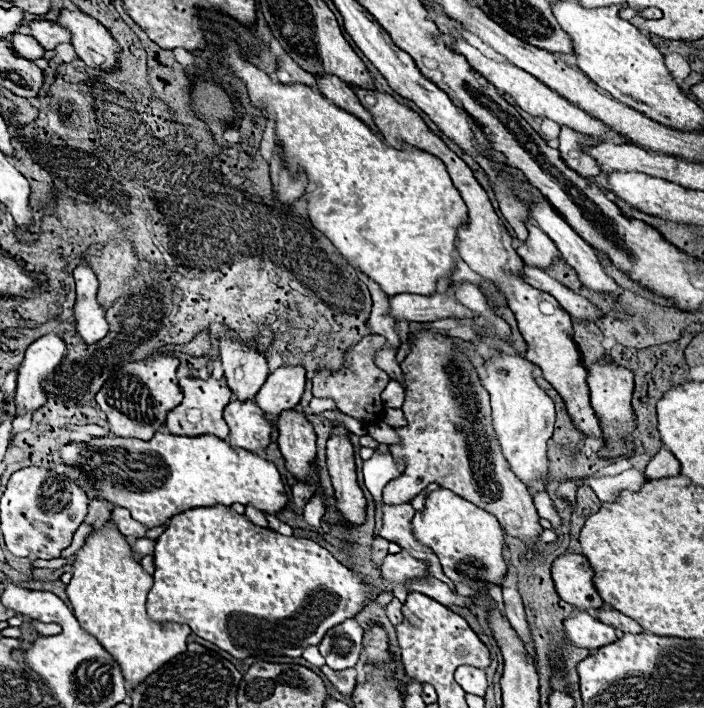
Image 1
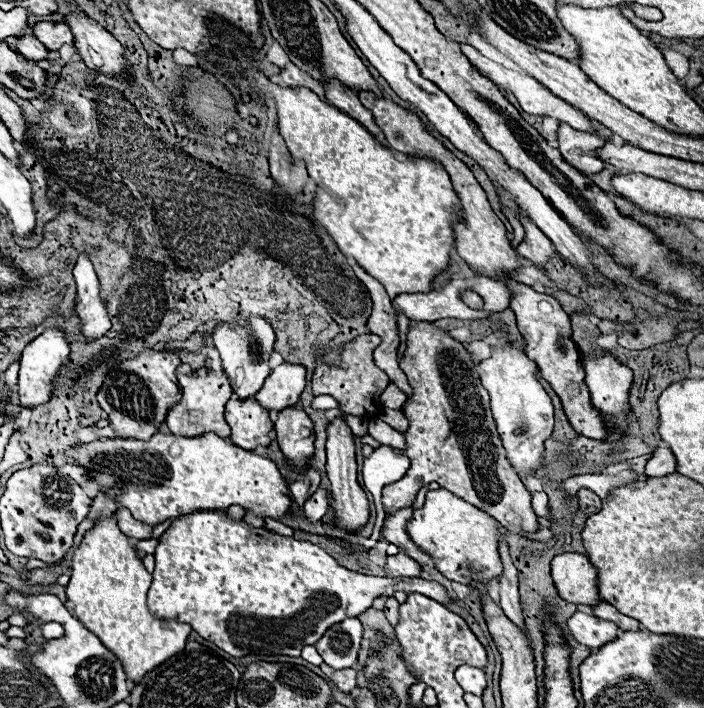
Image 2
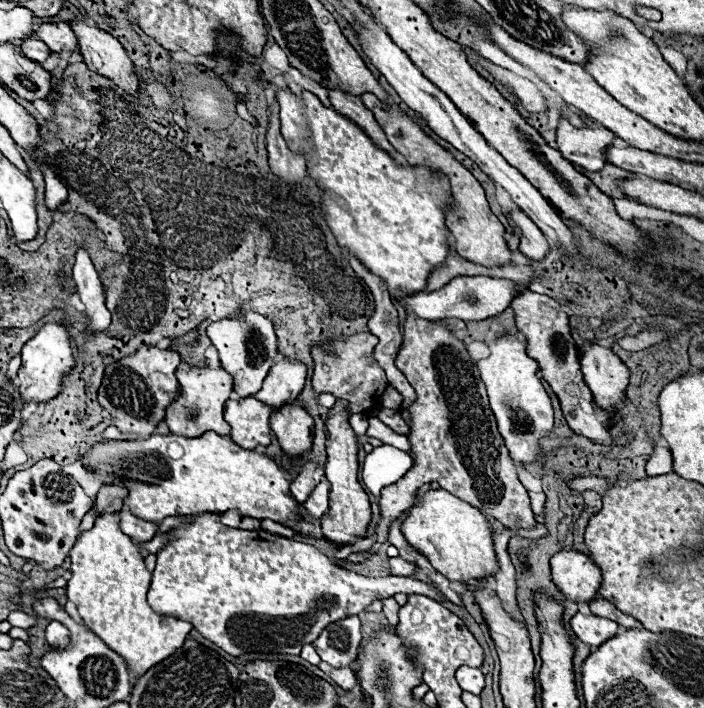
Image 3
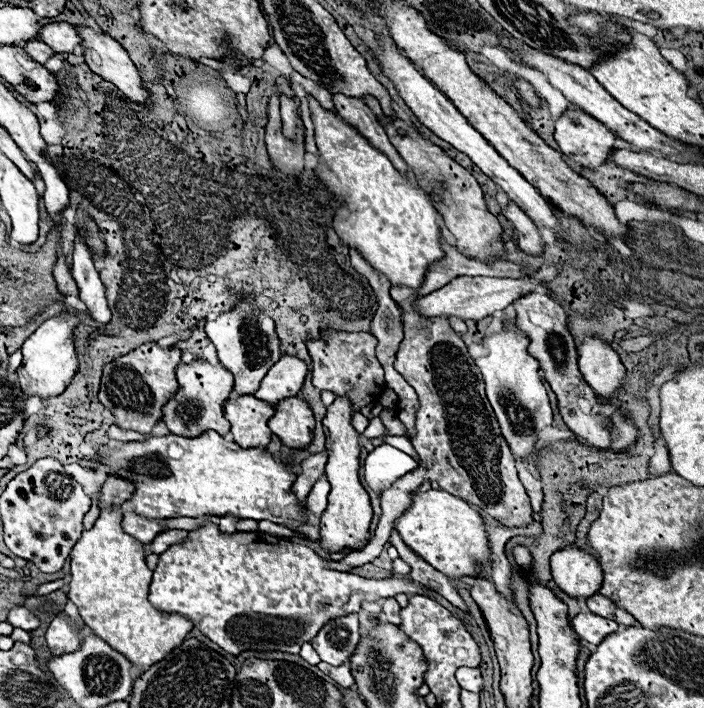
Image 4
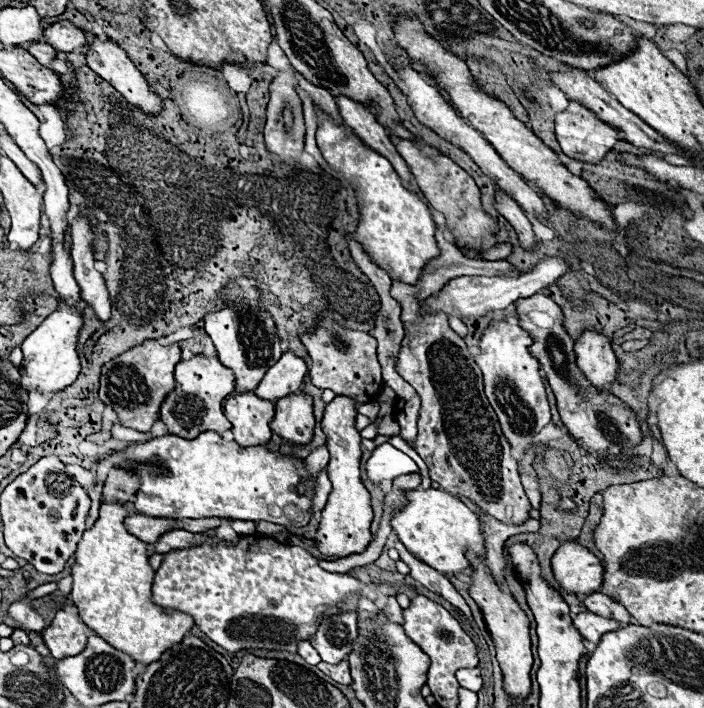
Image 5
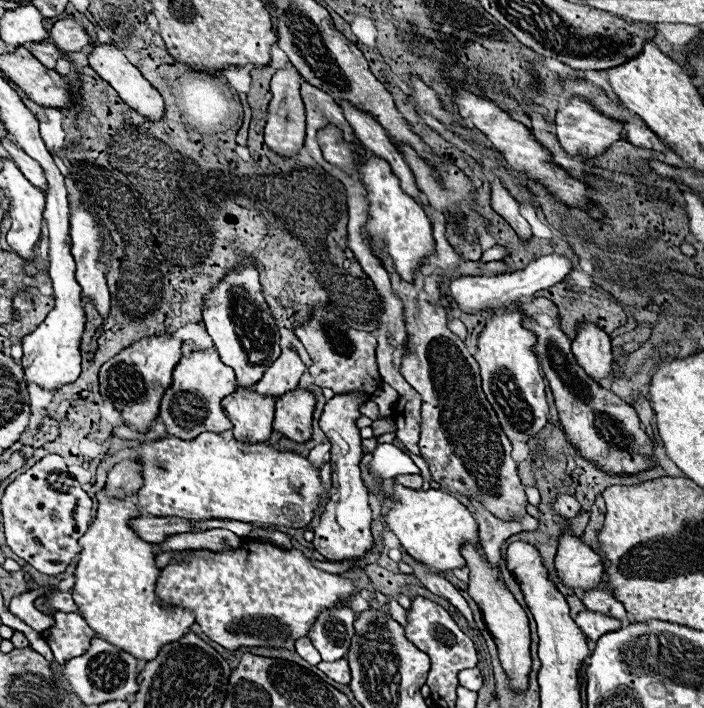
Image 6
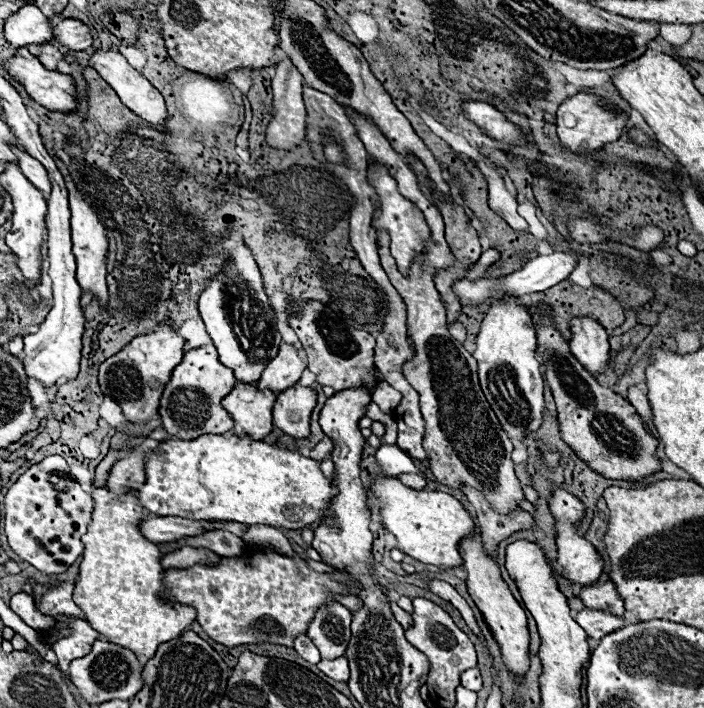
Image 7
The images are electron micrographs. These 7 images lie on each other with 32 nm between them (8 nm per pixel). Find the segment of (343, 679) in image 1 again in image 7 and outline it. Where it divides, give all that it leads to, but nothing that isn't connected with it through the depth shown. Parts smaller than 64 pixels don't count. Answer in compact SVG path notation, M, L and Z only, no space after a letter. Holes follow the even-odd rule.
M344 656L338 658L338 660L322 660L322 662L318 662L318 668L326 676L330 676L332 680L336 680L336 682L348 682L348 678L350 678L348 660Z

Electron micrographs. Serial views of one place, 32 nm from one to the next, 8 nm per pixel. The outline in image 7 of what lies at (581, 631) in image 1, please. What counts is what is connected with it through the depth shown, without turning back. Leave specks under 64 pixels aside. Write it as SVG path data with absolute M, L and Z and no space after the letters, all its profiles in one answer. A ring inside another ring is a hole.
M584 608L582 612L578 612L576 616L576 622L586 630L586 634L594 640L600 640L602 636L610 634L610 632L616 632L618 628L622 628L626 624L624 618L620 616L614 616L610 612L598 612L598 610L590 610L590 608Z

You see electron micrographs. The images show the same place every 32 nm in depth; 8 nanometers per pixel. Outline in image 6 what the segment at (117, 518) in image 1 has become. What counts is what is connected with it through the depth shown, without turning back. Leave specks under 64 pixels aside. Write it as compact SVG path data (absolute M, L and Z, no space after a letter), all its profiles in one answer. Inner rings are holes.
M138 516L128 522L130 528L150 544L162 542L166 536L176 532L190 532L188 520L182 518L158 518L158 516Z

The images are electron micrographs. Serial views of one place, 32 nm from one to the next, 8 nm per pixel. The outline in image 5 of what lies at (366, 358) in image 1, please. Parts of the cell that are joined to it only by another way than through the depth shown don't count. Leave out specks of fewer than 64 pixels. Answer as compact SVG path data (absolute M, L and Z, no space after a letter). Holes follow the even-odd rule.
M322 318L316 326L316 334L304 334L302 342L312 358L310 378L316 388L332 390L338 396L350 396L356 406L374 402L382 390L382 368L376 360L376 338L368 334L368 340L360 340L362 332L346 330L332 318Z

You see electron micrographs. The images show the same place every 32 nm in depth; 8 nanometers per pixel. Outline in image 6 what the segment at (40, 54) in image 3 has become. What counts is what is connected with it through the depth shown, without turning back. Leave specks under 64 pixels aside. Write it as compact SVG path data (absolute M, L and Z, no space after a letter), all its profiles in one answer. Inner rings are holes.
M38 42L38 44L32 44L30 52L46 66L46 68L54 68L56 60L60 58L60 52L58 48L54 48L54 44L48 44L48 42Z

